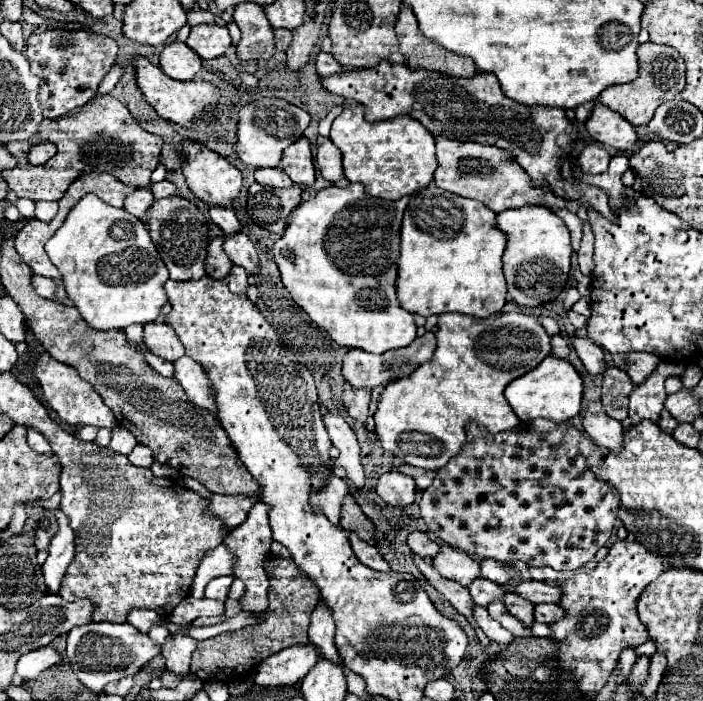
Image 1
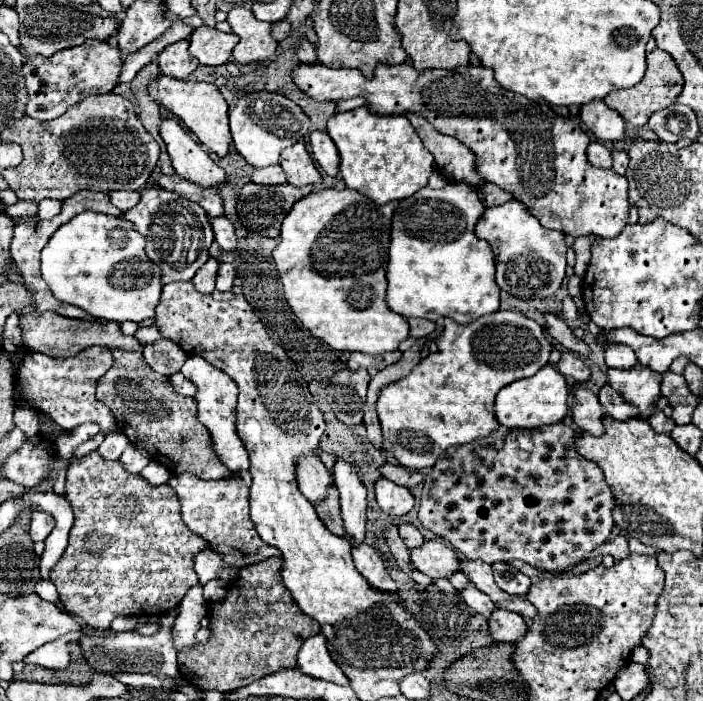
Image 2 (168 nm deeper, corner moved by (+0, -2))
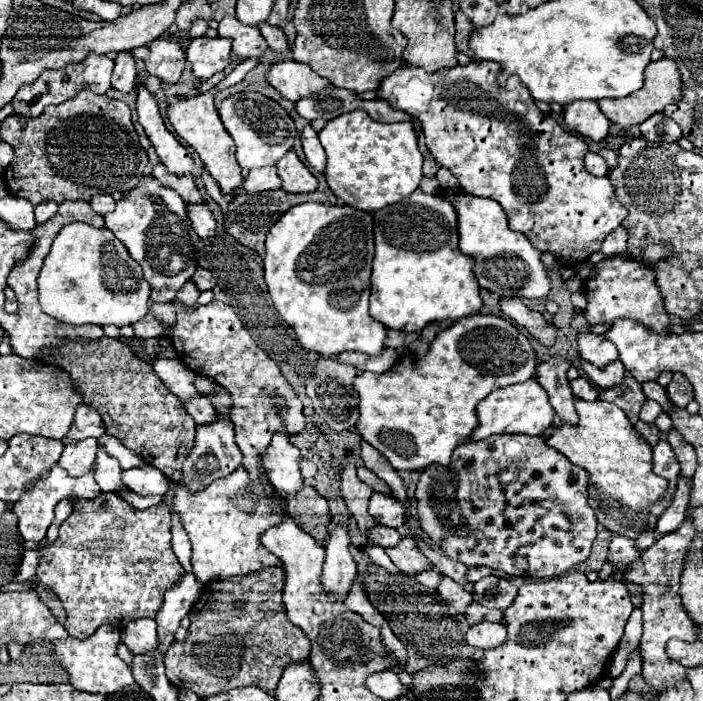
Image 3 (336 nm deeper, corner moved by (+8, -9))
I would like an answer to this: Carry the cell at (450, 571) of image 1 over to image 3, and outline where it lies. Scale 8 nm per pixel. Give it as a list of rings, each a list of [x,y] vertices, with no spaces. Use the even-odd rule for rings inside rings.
[[[405,536],[395,548],[387,548],[385,552],[393,560],[393,564],[409,576],[415,576],[419,572],[433,568],[431,562],[425,558],[425,554],[417,548],[417,544],[411,536]]]

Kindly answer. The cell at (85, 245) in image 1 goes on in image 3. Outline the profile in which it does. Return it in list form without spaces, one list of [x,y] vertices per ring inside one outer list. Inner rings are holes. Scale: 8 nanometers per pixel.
[[[83,222],[67,224],[55,236],[51,250],[43,262],[43,268],[37,276],[39,286],[39,304],[45,314],[63,320],[67,324],[97,324],[97,326],[125,326],[141,320],[149,310],[149,284],[143,278],[139,262],[135,262],[121,240],[113,236],[107,228],[93,228]]]

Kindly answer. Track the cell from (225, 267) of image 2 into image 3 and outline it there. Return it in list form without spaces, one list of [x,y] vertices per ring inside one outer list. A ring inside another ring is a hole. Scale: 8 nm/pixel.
[[[197,268],[197,272],[195,272],[195,276],[191,278],[195,284],[197,284],[197,288],[203,292],[203,290],[213,290],[213,286],[217,284],[217,280],[213,278],[213,274],[209,272],[209,270],[205,270],[205,268]]]

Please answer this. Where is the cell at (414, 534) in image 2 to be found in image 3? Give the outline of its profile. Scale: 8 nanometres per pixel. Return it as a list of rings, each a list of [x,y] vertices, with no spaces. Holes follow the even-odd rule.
[[[375,526],[371,530],[371,540],[383,548],[393,548],[395,544],[401,542],[401,534],[395,530],[395,528],[389,528],[389,526]]]

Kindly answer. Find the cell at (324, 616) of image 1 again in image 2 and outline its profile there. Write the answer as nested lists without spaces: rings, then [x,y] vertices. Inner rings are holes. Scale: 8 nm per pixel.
[[[321,633],[309,637],[303,643],[303,647],[297,653],[297,667],[303,673],[307,673],[309,677],[331,681],[337,685],[349,685],[349,679],[343,675],[343,671],[329,657],[325,637]]]

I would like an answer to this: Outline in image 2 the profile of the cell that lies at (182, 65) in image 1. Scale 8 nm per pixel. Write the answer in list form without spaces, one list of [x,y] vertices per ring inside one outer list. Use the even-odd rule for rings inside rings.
[[[177,41],[167,45],[159,57],[157,57],[157,65],[161,69],[161,75],[169,75],[175,79],[187,79],[199,65],[199,61],[195,61],[195,57],[189,55],[189,41]]]

